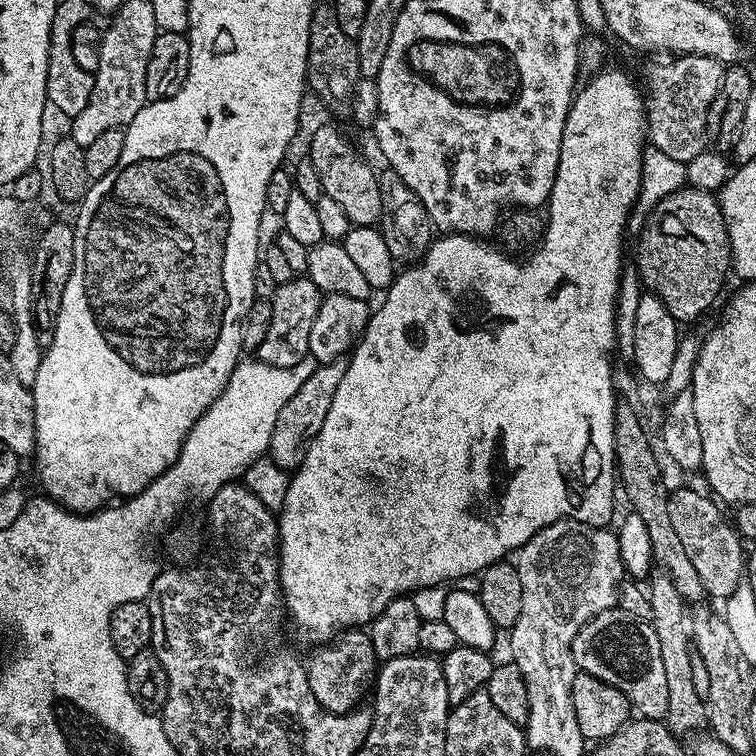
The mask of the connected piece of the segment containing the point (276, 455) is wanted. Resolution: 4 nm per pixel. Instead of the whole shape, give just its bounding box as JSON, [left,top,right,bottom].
[267,358,347,470]

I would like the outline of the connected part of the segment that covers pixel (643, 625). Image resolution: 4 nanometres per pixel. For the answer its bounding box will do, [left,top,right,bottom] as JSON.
[572,607,668,720]

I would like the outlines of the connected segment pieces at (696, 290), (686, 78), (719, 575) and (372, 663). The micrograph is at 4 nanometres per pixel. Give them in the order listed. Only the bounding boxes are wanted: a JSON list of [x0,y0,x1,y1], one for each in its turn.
[[634,186,732,325],[646,56,724,166],[668,488,746,602],[306,630,378,712]]

